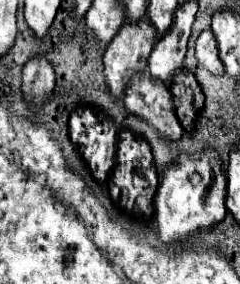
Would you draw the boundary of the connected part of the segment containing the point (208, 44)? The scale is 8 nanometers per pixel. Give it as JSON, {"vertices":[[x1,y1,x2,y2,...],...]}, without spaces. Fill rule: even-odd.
{"vertices":[[210,29,202,31,200,37,196,39,196,59,210,73,224,75,222,61,218,61,218,47,216,47,216,41,214,41,214,33,210,33]]}

